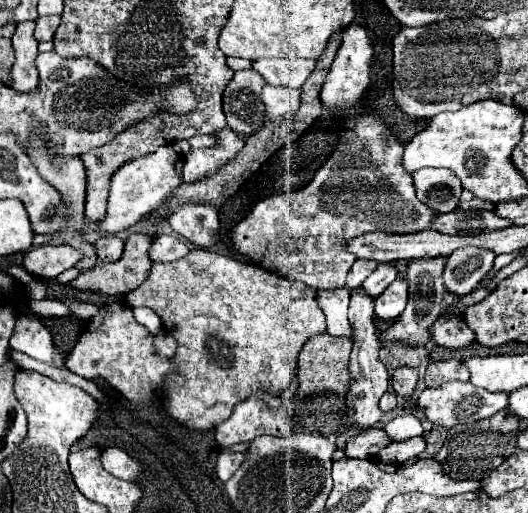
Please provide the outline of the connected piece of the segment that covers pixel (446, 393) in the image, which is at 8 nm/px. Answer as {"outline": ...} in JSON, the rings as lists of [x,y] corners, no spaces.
{"outline":[[[446,382],[446,386],[440,386],[436,390],[426,388],[418,396],[418,402],[416,402],[416,406],[424,412],[424,416],[434,426],[440,426],[440,428],[446,428],[446,430],[456,426],[456,424],[470,424],[470,422],[476,422],[476,420],[490,418],[496,412],[500,412],[506,404],[508,404],[508,396],[506,394],[502,394],[502,392],[494,394],[494,392],[476,388],[470,382]]]}

